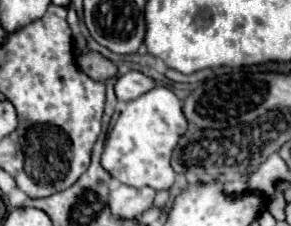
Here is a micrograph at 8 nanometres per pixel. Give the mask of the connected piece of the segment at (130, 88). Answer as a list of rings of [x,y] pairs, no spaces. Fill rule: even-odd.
[[[128,71],[126,75],[122,75],[122,77],[116,79],[114,93],[116,93],[116,97],[120,101],[132,101],[132,99],[140,97],[142,93],[150,91],[154,85],[156,83],[150,77],[146,77],[144,73],[140,73],[140,71]]]

